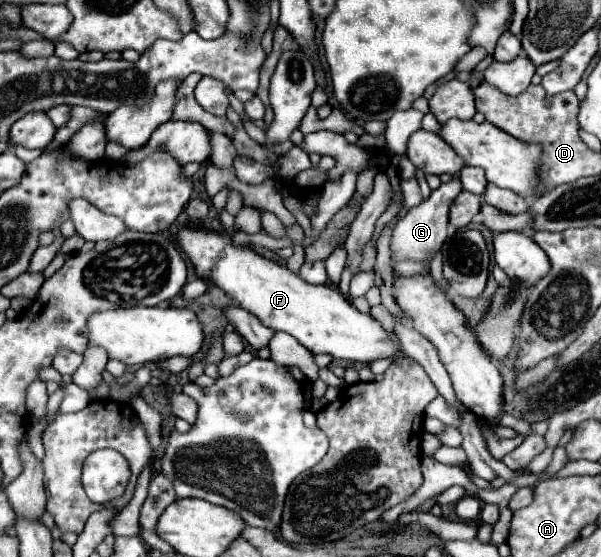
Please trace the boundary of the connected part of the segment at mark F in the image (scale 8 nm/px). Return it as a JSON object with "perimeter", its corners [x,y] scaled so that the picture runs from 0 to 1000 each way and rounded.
{"perimeter":[[[306,408],[296,415],[296,440],[309,454],[309,465],[323,476],[329,497],[346,501],[356,512],[363,512],[366,519],[373,519],[376,530],[383,530],[393,548],[399,548],[403,555],[426,566],[443,587],[486,601],[516,634],[542,634],[542,637],[552,637],[556,645],[596,648],[596,652],[612,655],[626,645],[659,645],[662,634],[669,630],[666,612],[656,598],[649,601],[632,583],[632,576],[626,576],[616,562],[596,558],[566,522],[546,515],[546,512],[512,512],[493,490],[479,487],[476,479],[469,479],[449,465],[426,458],[413,443],[389,443],[386,425],[379,418],[356,418],[356,415],[329,411],[329,408]]]}

